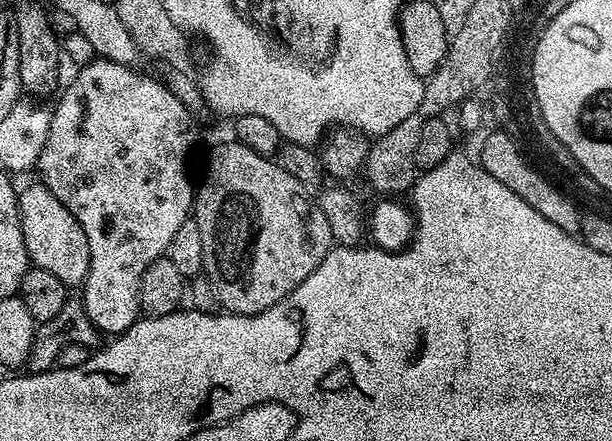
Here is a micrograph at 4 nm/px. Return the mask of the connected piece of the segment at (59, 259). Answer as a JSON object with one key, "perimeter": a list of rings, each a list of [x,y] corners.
{"perimeter":[[[36,184],[27,186],[18,191],[19,215],[21,216],[21,228],[25,236],[25,248],[27,257],[32,263],[45,272],[53,272],[57,280],[64,282],[68,288],[82,287],[83,281],[89,272],[89,240],[77,224],[73,212],[53,196],[48,186]]]}

